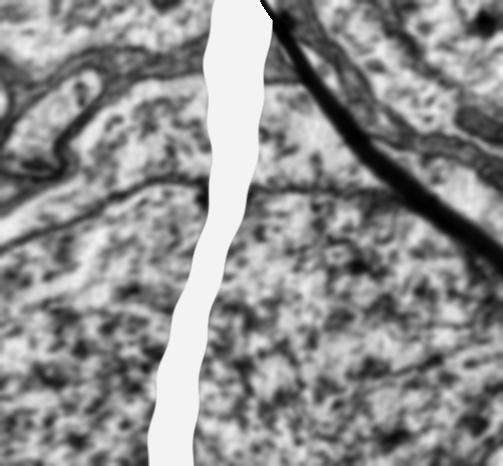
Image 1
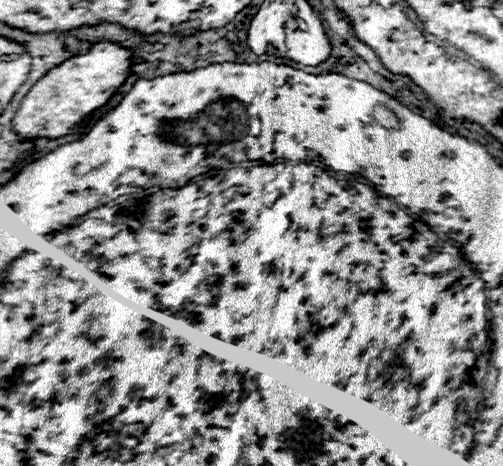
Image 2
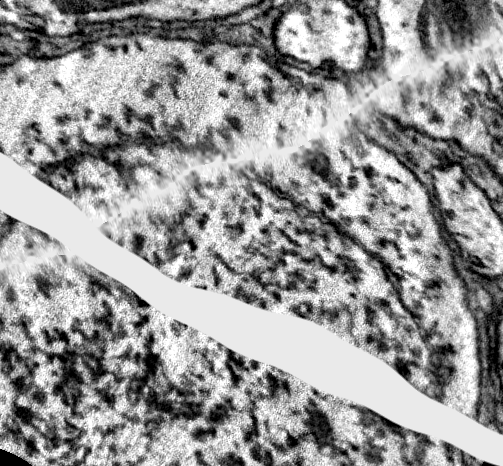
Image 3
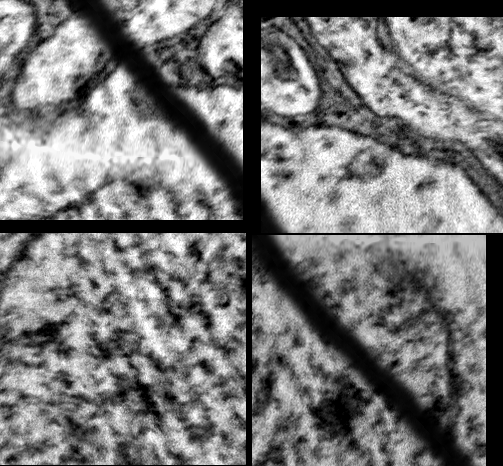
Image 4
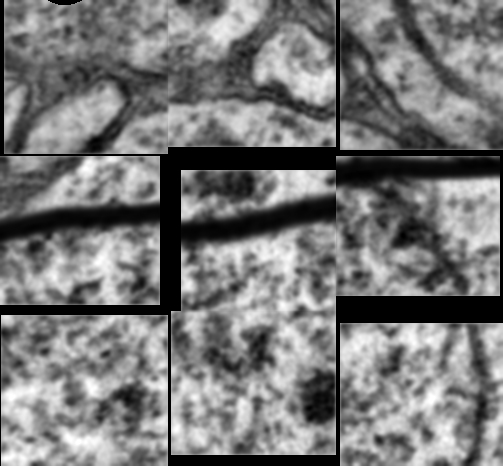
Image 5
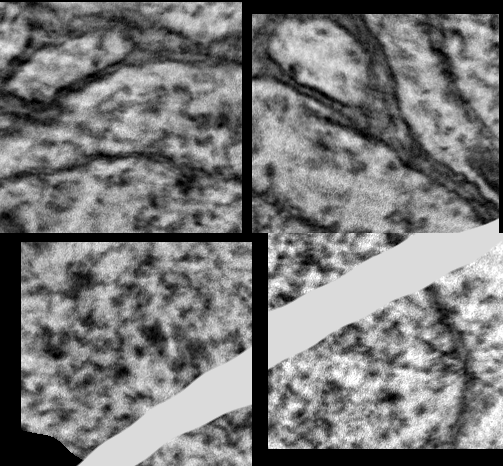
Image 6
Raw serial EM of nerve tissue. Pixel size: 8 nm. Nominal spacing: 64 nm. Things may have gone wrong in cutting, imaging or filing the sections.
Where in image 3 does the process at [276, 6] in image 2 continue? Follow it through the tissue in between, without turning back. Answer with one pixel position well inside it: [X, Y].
[321, 30]

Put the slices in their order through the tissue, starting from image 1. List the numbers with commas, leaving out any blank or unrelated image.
1, 6, 3, 5, 2, 4

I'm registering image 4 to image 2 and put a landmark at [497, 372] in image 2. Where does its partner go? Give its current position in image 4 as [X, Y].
[457, 410]

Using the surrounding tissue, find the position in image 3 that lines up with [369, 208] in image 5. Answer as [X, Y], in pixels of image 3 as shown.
[157, 160]

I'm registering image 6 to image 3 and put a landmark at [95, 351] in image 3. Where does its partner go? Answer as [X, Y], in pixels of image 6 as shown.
[312, 406]

